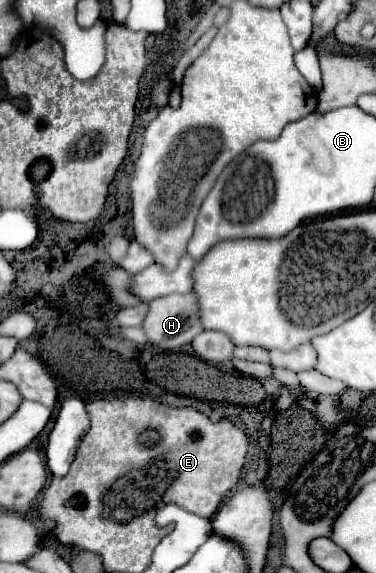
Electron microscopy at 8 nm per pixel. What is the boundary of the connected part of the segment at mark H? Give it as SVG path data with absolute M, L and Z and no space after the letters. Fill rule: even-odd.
M194 292L170 294L162 300L150 302L150 312L144 320L144 332L158 348L178 350L180 346L190 344L202 330L198 296Z

